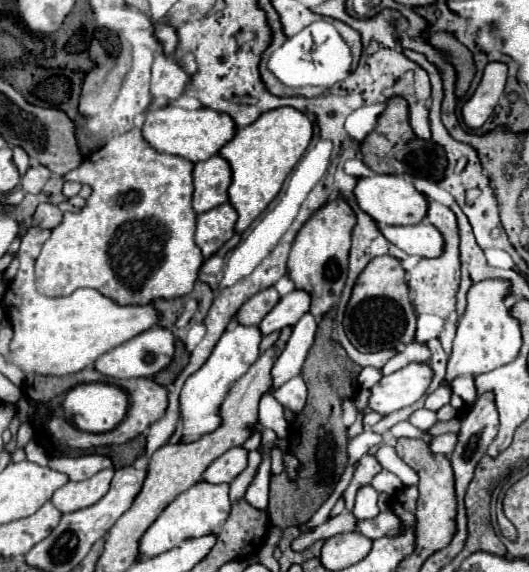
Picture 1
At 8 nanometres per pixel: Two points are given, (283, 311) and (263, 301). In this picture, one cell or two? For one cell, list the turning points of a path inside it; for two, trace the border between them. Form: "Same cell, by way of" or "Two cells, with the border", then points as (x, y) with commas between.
Two cells, with the border (258, 327), (259, 321), (263, 320), (263, 317), (274, 308), (281, 297)

